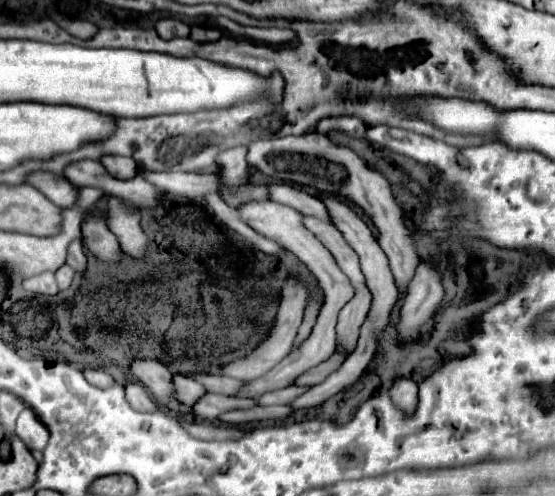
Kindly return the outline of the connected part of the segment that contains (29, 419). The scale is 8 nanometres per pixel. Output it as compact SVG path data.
M25 408L17 418L17 436L21 436L31 452L41 452L41 448L45 448L45 440L49 440L43 424L33 412L29 412L29 408Z

